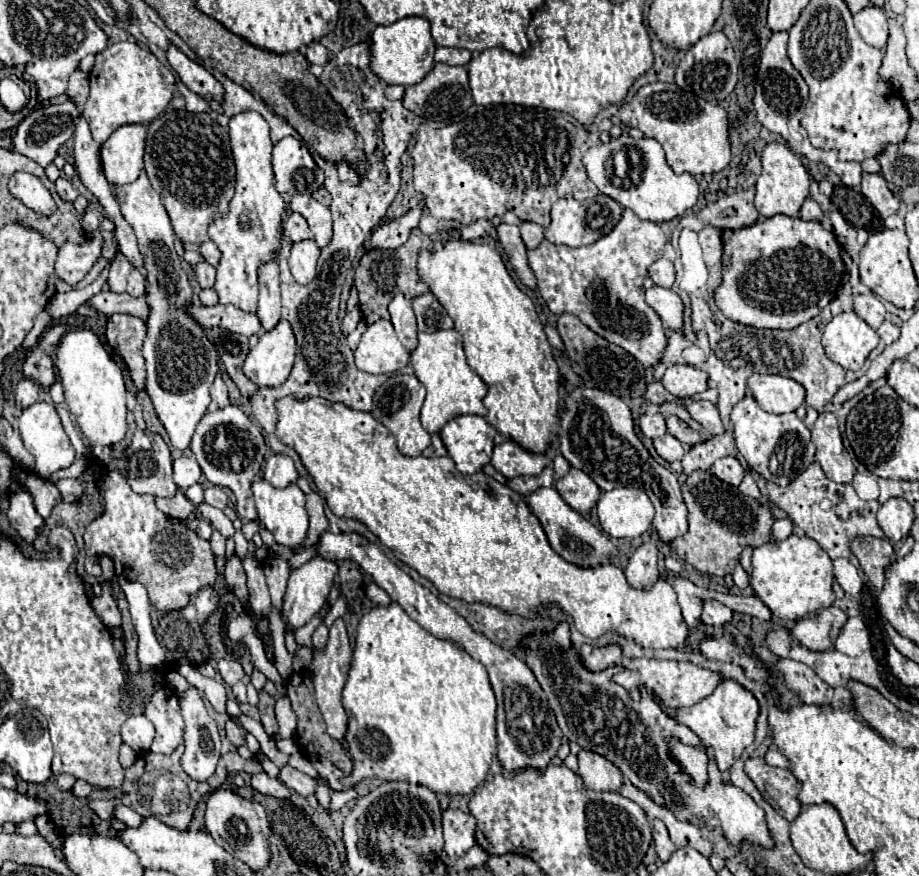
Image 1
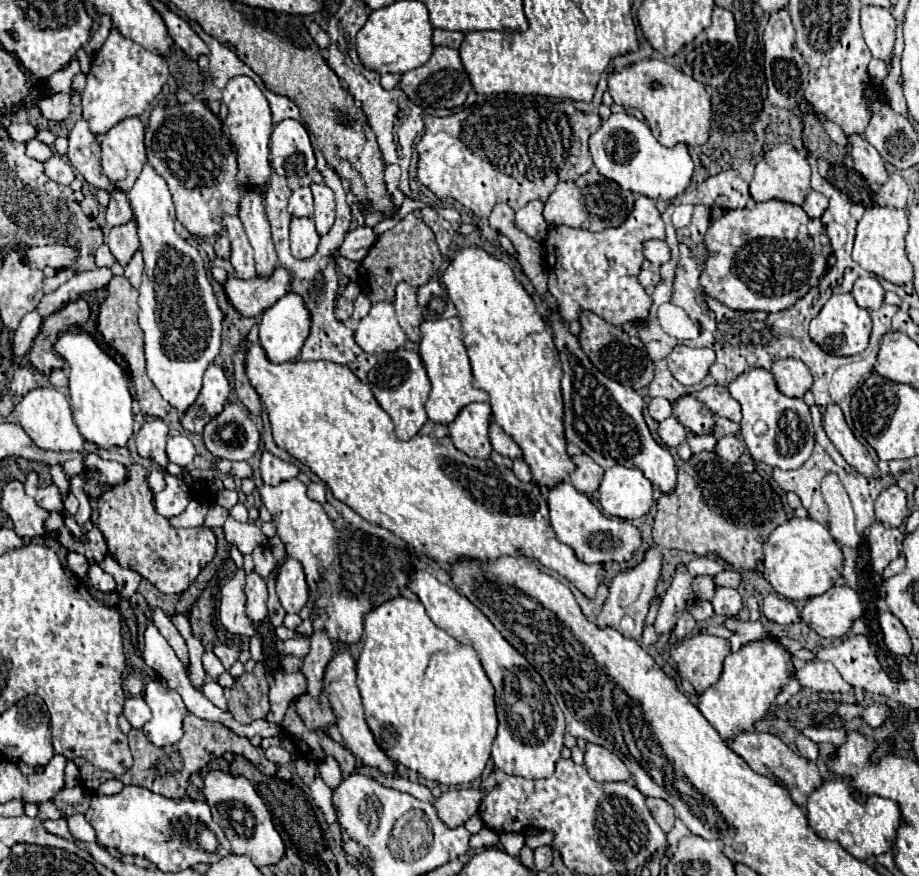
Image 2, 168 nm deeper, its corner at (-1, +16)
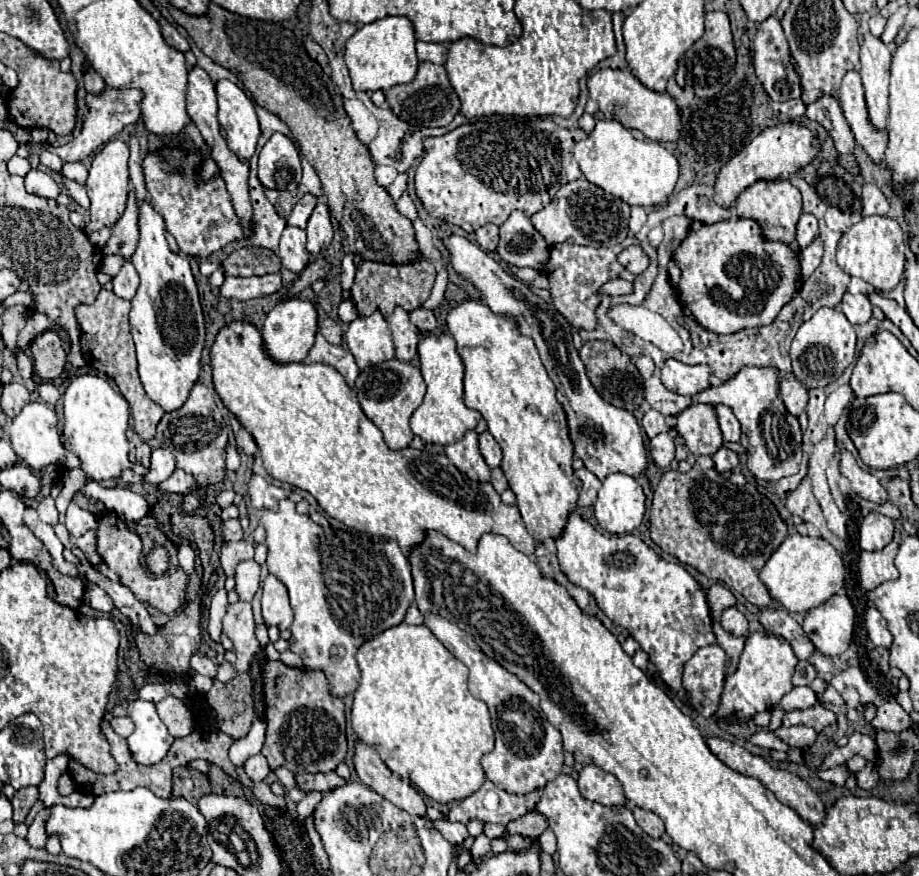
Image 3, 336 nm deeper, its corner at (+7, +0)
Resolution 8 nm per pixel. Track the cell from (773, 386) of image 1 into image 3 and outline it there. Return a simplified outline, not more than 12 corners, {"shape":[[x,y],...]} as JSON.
{"shape":[[797,378],[779,380],[779,398],[789,414],[807,406],[807,388]]}

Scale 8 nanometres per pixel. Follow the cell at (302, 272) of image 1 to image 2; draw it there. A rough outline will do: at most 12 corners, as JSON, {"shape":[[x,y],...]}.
{"shape":[[291,218],[291,252],[307,260],[319,234],[311,218]]}

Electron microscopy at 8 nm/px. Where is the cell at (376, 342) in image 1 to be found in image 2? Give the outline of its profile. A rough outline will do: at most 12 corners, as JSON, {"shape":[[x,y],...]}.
{"shape":[[391,302],[373,304],[355,340],[367,354],[399,350],[407,336]]}

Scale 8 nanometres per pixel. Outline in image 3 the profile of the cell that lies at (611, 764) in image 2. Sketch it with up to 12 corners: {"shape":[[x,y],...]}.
{"shape":[[595,764],[579,772],[581,796],[605,806],[627,802],[619,780]]}

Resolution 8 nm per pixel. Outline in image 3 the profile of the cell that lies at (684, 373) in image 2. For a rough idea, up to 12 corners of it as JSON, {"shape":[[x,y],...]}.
{"shape":[[669,358],[661,382],[681,396],[709,388],[711,368]]}

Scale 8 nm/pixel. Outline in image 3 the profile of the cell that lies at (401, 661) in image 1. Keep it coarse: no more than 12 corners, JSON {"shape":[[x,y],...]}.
{"shape":[[427,626],[363,642],[351,726],[435,802],[495,738]]}

